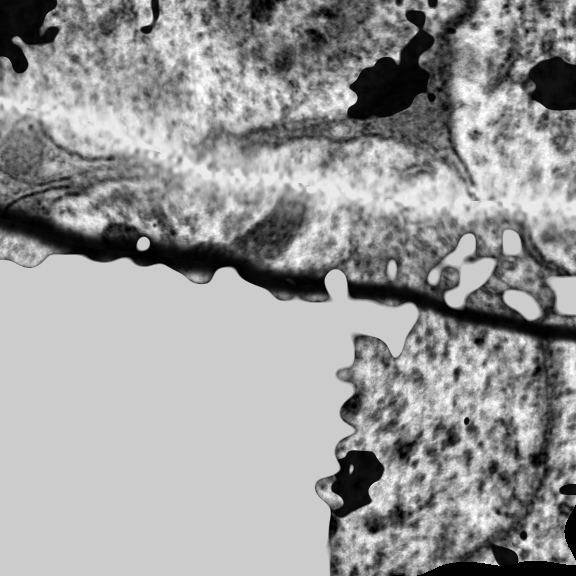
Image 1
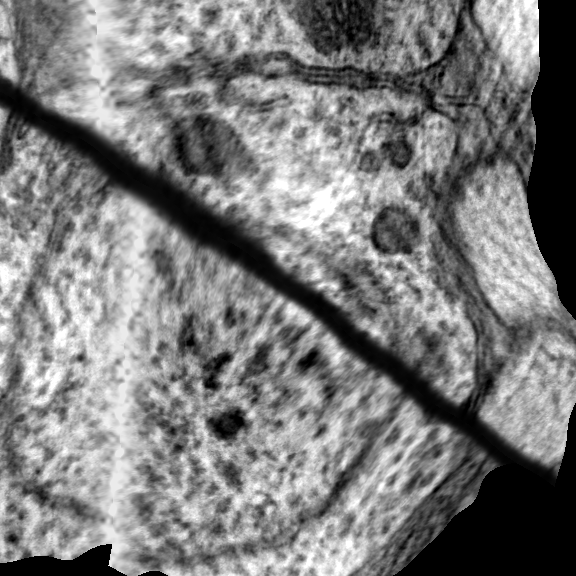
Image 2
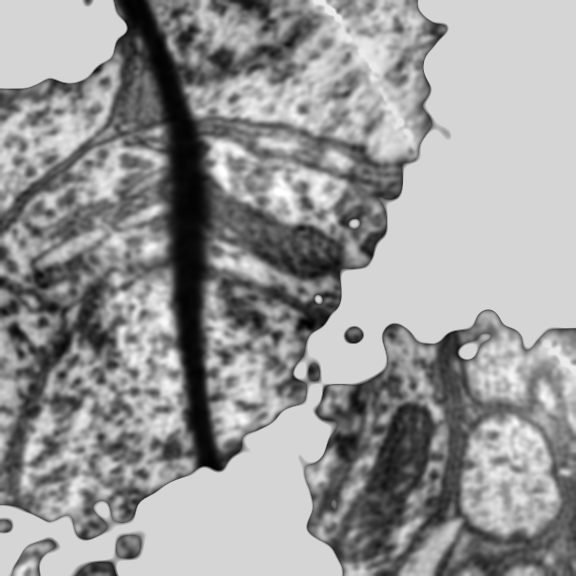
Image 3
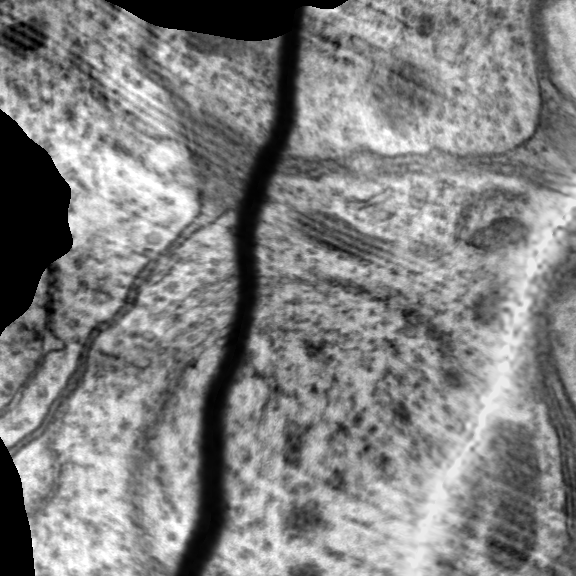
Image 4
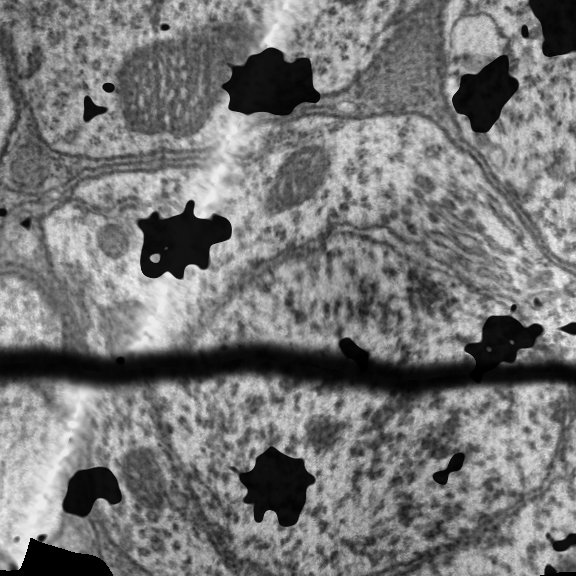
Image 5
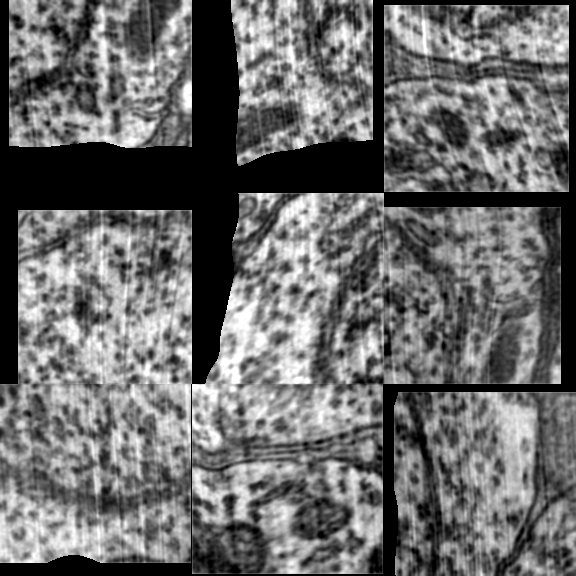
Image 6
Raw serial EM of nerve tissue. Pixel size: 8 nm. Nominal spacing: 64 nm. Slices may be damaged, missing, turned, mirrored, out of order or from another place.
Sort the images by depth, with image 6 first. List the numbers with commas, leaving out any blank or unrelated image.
6, 3, 1, 4, 2, 5

